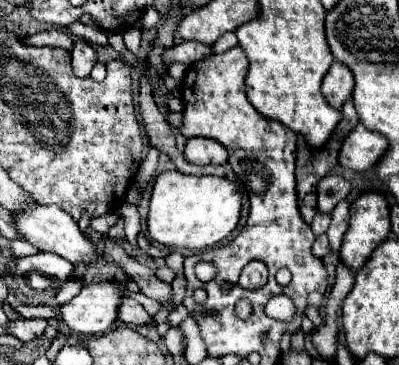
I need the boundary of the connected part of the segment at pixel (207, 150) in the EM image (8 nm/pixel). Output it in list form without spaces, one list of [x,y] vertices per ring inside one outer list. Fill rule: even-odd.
[[[206,137],[188,139],[184,155],[194,165],[224,165],[228,157],[224,145]]]

